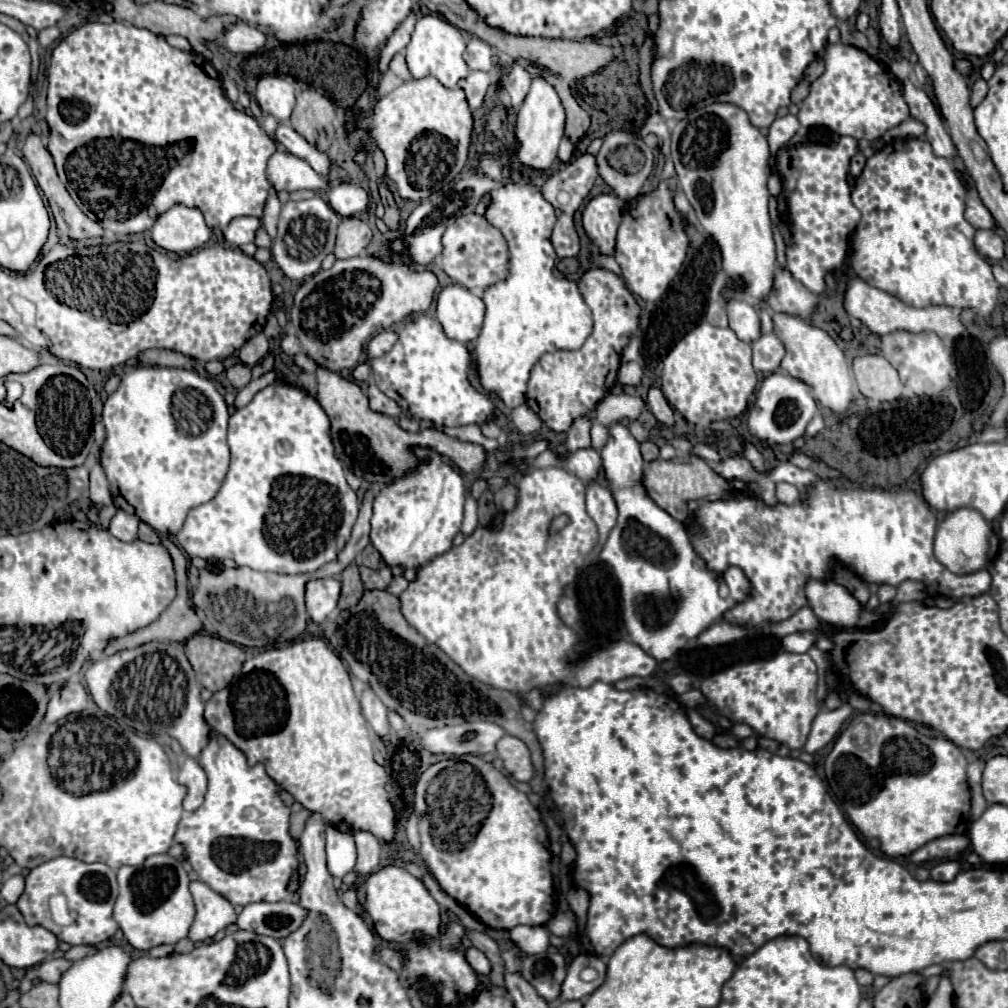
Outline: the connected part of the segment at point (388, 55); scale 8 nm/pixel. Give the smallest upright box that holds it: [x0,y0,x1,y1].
[377,11,416,74]

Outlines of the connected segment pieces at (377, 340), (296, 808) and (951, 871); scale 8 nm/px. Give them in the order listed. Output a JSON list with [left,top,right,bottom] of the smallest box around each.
[[366,331,396,359],[290,803,310,843],[930,861,960,881]]

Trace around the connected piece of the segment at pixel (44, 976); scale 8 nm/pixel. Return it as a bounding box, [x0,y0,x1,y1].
[34,957,70,983]

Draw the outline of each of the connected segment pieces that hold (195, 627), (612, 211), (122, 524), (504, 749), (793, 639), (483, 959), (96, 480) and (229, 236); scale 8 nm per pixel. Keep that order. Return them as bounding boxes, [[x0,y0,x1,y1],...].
[[112,591,202,653],[584,195,624,255],[108,509,140,543],[496,735,534,781],[782,631,818,653],[466,947,492,975],[90,465,112,505],[224,217,262,245]]

